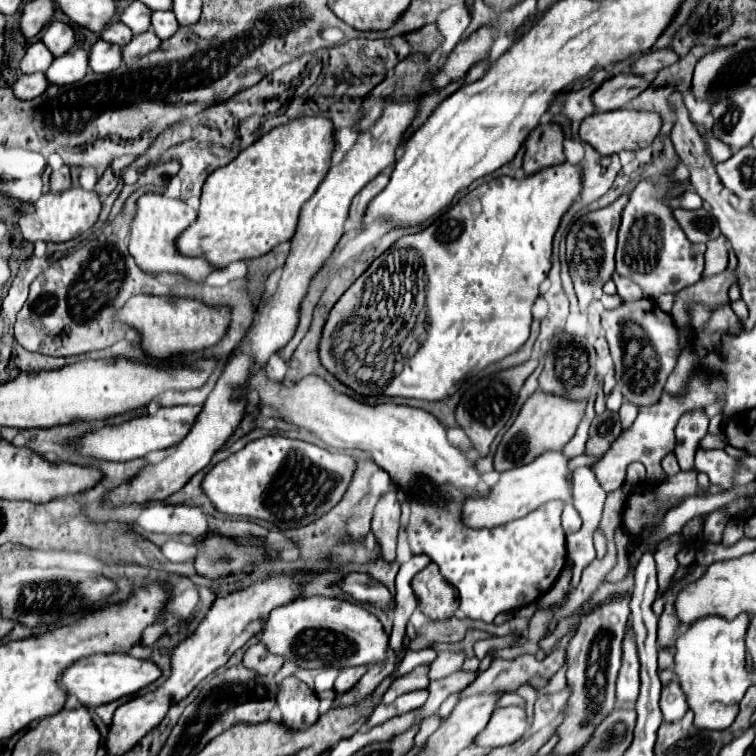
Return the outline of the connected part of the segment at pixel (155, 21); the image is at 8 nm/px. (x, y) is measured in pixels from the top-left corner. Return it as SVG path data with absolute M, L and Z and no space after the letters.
M171 10L167 12L153 12L151 16L151 28L155 30L155 34L161 38L161 40L167 40L169 36L175 34L175 30L179 28L179 22L175 20L175 14Z

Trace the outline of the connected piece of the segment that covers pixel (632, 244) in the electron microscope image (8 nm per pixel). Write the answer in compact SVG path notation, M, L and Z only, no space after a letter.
M663 176L659 180L641 180L637 188L631 192L631 198L623 210L621 226L619 226L619 242L617 242L617 274L635 280L645 298L657 300L661 294L671 292L677 294L679 290L695 284L701 280L703 272L703 254L705 244L691 244L683 230L679 228L677 220L671 214L667 204L661 204L655 196L665 196L667 190L683 192L687 182L673 184L671 178Z

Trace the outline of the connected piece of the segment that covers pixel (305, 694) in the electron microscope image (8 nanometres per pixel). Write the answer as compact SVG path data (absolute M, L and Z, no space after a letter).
M287 678L277 694L277 712L289 730L303 730L319 720L319 698L299 680Z

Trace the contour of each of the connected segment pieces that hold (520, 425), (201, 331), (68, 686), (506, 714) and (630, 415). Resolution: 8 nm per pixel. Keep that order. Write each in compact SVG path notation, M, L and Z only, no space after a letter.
M533 392L523 404L517 420L505 432L497 454L495 454L495 470L511 470L523 464L533 462L539 454L549 448L563 448L575 434L583 414L587 408L587 400L567 400L563 396L549 396L545 392Z
M133 296L123 308L115 312L115 320L137 330L137 334L141 336L141 348L149 358L165 362L173 356L205 350L219 344L231 324L231 308L227 304L209 306L191 298Z
M111 652L111 654L93 654L93 656L85 656L77 662L73 662L69 668L65 668L61 672L61 686L67 692L67 696L75 696L81 704L85 706L101 706L107 702L113 702L121 696L133 694L139 688L155 682L161 676L159 668L149 662L149 660L137 660L129 654L119 654L119 652Z
M519 706L499 708L493 712L487 728L477 734L475 744L487 746L487 748L509 746L509 744L515 744L525 734L527 728L529 728L529 720L527 720L525 708L519 708Z
M623 402L623 406L621 406L621 410L619 410L619 416L621 416L621 420L623 420L623 428L629 428L633 422L635 422L635 418L637 418L637 406L635 404L631 404L631 402Z

